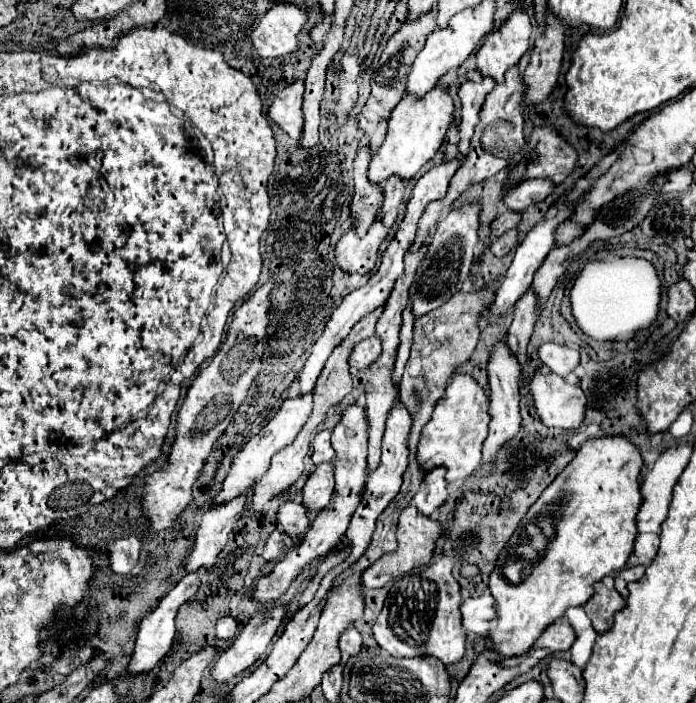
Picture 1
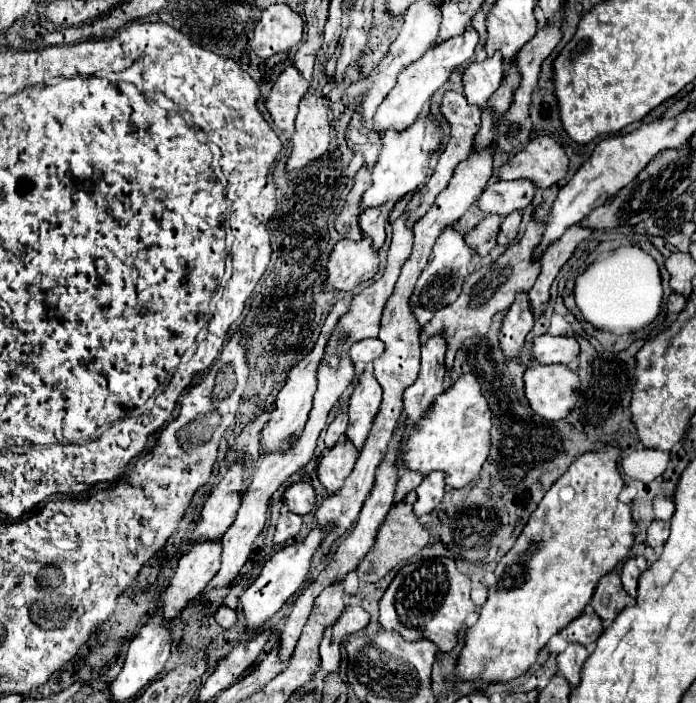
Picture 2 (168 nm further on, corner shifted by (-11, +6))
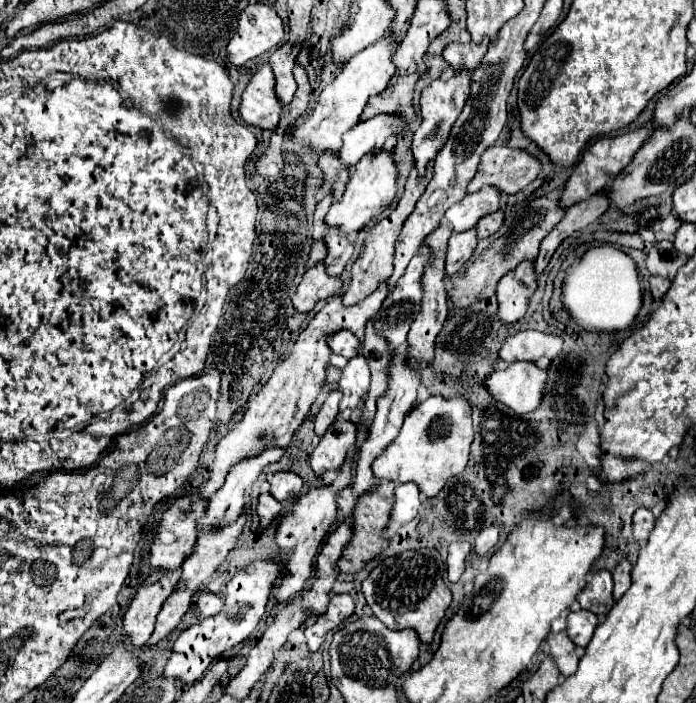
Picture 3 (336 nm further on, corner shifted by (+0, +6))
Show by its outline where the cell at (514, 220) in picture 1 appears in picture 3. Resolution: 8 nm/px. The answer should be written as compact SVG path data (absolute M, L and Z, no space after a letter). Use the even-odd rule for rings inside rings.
M469 229L465 233L453 233L449 239L447 249L447 261L445 261L445 273L455 275L471 257L471 253L477 247L477 231Z

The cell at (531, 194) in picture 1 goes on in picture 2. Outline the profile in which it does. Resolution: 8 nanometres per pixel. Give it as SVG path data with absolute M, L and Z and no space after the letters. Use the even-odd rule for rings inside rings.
M516 179L516 181L498 181L490 187L480 197L480 209L486 215L500 215L506 217L512 211L524 209L526 205L532 203L534 193L538 187L532 187L532 181Z

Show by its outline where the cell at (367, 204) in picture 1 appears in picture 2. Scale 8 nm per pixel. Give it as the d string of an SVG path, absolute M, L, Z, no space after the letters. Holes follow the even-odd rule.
M364 165L358 173L356 173L356 183L352 187L352 191L348 193L346 197L346 207L342 209L342 213L336 217L336 229L338 233L344 237L344 239L352 239L352 241L358 241L362 237L362 231L360 231L360 197L364 195L364 189L368 189L368 181L372 179L370 177L370 171L368 167Z

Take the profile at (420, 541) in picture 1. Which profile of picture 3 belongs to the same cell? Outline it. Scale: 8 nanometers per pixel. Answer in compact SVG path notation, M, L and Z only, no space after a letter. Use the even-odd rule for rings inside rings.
M381 481L377 487L373 487L369 493L365 493L361 499L355 501L353 515L351 515L353 535L349 539L349 545L345 545L341 559L337 561L337 569L341 573L357 573L369 559L373 559L375 555L379 555L387 547L389 541L381 537L381 531L389 521L389 511L391 511L393 501L395 501L395 495L393 495L395 487L397 485L393 481Z

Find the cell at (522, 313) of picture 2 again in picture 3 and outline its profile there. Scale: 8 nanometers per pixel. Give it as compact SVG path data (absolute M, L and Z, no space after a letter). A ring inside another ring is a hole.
M523 261L511 273L501 277L497 283L499 319L515 323L527 311L527 303L537 289L537 273L533 273L533 261Z

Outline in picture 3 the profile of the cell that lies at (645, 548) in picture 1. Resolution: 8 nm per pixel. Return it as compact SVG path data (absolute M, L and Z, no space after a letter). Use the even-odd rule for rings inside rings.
M637 509L633 515L633 535L637 541L645 541L649 537L649 533L655 527L655 515L651 513L651 509Z

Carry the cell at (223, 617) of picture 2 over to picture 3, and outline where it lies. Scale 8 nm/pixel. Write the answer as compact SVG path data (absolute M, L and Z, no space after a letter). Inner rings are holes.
M203 591L197 599L197 609L201 613L201 617L211 617L211 615L217 615L221 611L221 597L211 593L211 591Z

